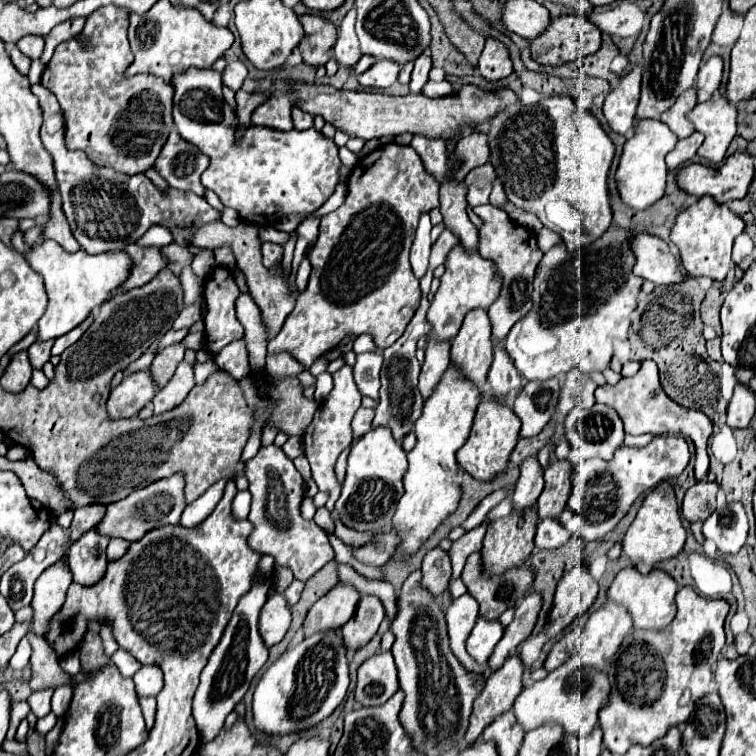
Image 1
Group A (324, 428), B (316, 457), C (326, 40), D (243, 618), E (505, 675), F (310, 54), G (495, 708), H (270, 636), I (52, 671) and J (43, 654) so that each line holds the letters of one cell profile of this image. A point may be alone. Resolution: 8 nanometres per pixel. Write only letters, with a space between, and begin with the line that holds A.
A B
C F
D
E G
H
I J

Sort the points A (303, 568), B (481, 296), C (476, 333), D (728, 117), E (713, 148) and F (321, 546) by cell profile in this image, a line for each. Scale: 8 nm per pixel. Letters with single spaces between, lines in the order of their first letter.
A F
B
C
D E

